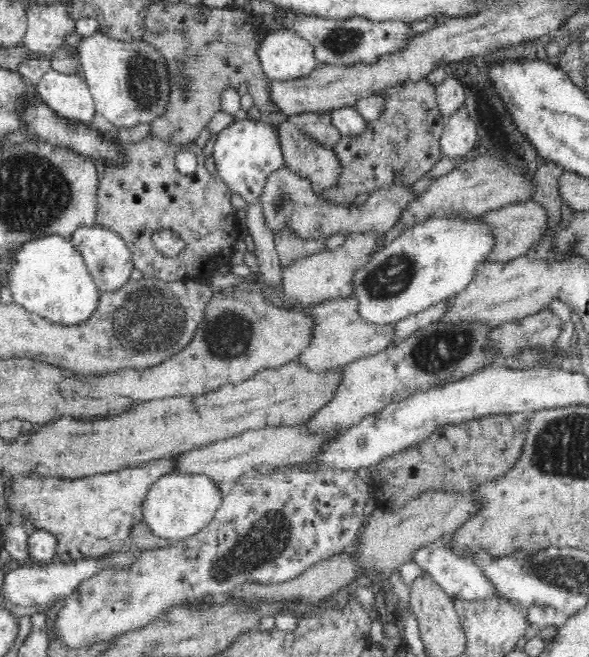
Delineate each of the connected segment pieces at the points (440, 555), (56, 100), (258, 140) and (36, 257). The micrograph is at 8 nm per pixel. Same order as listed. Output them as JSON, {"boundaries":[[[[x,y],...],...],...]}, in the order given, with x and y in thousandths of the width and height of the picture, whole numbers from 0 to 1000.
{"boundaries":[[[[749,825],[730,826],[705,834],[699,840],[699,852],[710,865],[725,869],[766,909],[771,912],[818,913],[846,910],[837,892],[825,884],[818,869],[805,863],[798,854],[781,849],[767,837],[752,831]]],[[[85,102],[61,128],[68,152],[97,177],[146,190],[160,180],[161,155],[143,119]]],[[[404,181],[367,202],[362,222],[360,240],[367,265],[394,294],[406,295],[419,311],[438,306],[452,269],[470,256],[482,254],[472,205],[452,186]]],[[[95,355],[54,361],[37,367],[25,379],[8,384],[14,396],[24,396],[10,416],[12,435],[24,461],[102,492],[139,490],[166,463],[170,440],[161,434],[144,396],[122,367]]]]}

